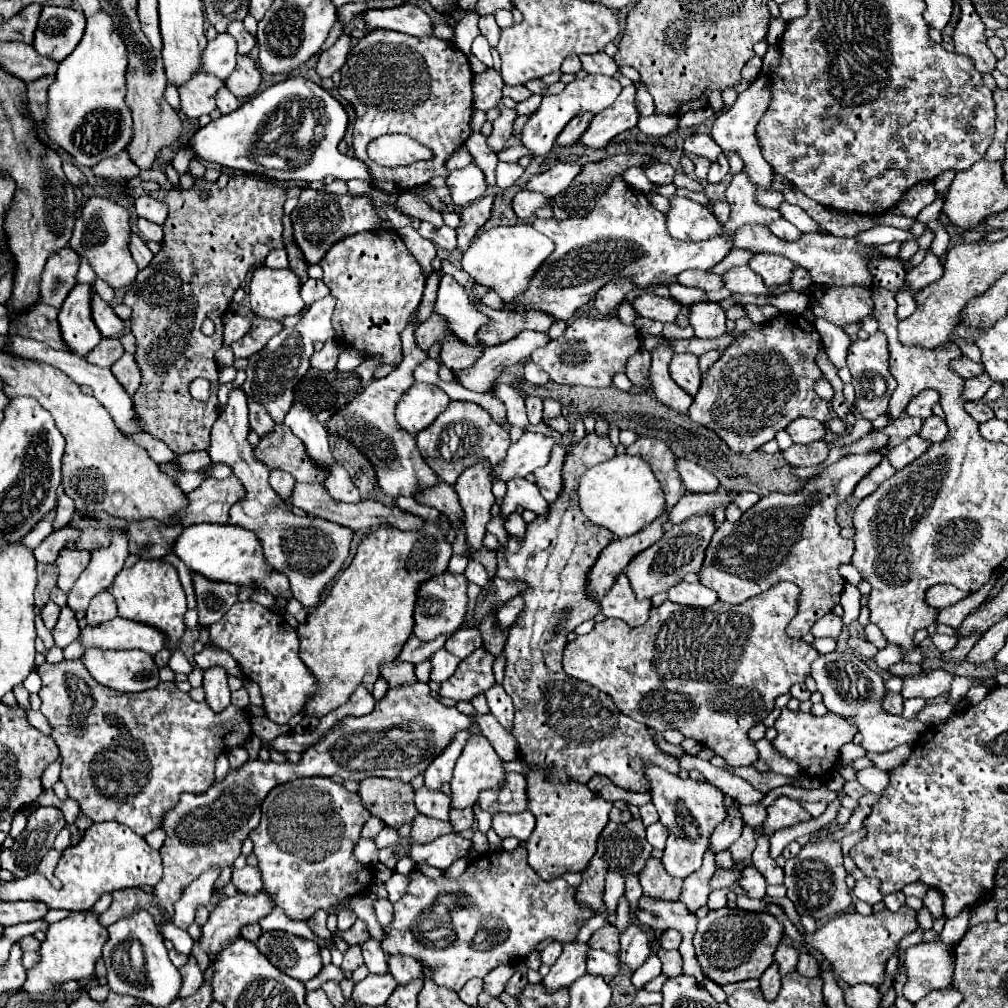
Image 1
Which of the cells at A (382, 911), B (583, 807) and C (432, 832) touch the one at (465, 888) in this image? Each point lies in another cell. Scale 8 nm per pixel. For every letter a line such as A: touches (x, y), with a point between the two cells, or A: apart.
A: touches (392, 915)
B: touches (537, 871)
C: apart

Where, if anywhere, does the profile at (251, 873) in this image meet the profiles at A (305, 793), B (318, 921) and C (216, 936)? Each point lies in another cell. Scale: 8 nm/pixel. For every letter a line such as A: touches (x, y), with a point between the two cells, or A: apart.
A: touches (261, 876)
B: apart
C: touches (249, 892)

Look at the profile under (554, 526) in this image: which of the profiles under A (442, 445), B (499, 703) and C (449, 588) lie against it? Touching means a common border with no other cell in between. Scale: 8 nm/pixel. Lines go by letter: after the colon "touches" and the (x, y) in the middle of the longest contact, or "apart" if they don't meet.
A: apart
B: touches (507, 693)
C: apart

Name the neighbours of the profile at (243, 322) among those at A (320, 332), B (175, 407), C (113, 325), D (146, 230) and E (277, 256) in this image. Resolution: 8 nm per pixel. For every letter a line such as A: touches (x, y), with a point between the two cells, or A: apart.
A: apart
B: touches (223, 331)
C: apart
D: apart
E: apart

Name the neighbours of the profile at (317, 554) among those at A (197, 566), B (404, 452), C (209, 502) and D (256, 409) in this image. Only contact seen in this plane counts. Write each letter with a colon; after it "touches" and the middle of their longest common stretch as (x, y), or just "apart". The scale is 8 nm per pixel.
A: touches (263, 555)
B: apart
C: touches (240, 498)
D: touches (248, 412)

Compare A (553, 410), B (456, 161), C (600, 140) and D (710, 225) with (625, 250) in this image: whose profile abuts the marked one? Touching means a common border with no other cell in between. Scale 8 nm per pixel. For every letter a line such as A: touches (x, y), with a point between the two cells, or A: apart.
A: apart
B: apart
C: apart
D: touches (687, 239)

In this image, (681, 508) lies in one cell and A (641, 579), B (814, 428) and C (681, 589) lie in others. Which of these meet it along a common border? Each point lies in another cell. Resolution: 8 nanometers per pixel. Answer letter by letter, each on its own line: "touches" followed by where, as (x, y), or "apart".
A: touches (690, 517)
B: apart
C: apart

